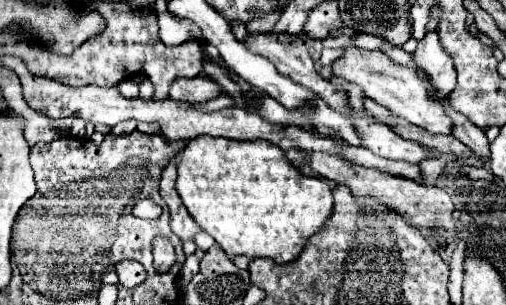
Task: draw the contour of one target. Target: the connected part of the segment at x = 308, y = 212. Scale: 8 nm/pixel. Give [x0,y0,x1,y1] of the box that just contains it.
[176,135,334,265]

